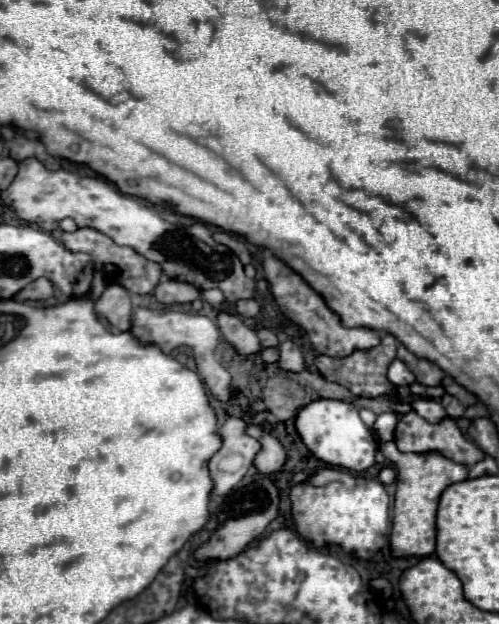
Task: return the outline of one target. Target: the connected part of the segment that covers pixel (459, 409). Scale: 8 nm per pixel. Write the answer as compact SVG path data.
M444 394L442 396L442 406L446 408L446 414L450 416L450 418L460 418L460 416L464 416L464 412L466 412L466 406L458 400L458 398L454 398L454 396L450 396L450 394Z

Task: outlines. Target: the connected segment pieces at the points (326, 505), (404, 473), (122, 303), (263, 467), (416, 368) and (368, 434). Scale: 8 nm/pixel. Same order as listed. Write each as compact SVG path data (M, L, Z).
M323 468L315 472L309 482L296 484L290 492L292 518L298 534L306 542L320 548L324 540L324 544L338 544L346 552L358 554L378 552L378 548L386 546L391 524L390 498L380 480L368 480L364 476L340 470L338 480L334 482L334 468Z
M394 442L380 446L382 454L398 470L396 480L396 502L394 502L394 526L390 534L394 556L430 556L436 550L436 510L442 492L454 484L468 478L468 466L458 464L440 452L400 452Z
M108 286L96 302L96 312L106 316L108 322L118 330L128 330L132 314L130 294L122 286Z
M252 426L252 434L262 444L262 452L258 454L258 460L254 462L256 468L260 472L264 472L264 474L278 472L284 466L284 462L286 462L286 450L284 450L282 442L278 438L274 438L270 432L262 430L262 428L254 428Z
M402 344L398 346L398 358L414 372L416 382L420 382L424 386L438 386L442 382L442 378L444 378L444 372L436 364L432 364L430 360L414 356Z
M314 400L298 412L296 430L308 450L332 466L342 466L352 472L364 472L376 462L378 440L374 432L362 422L358 410L344 400Z

